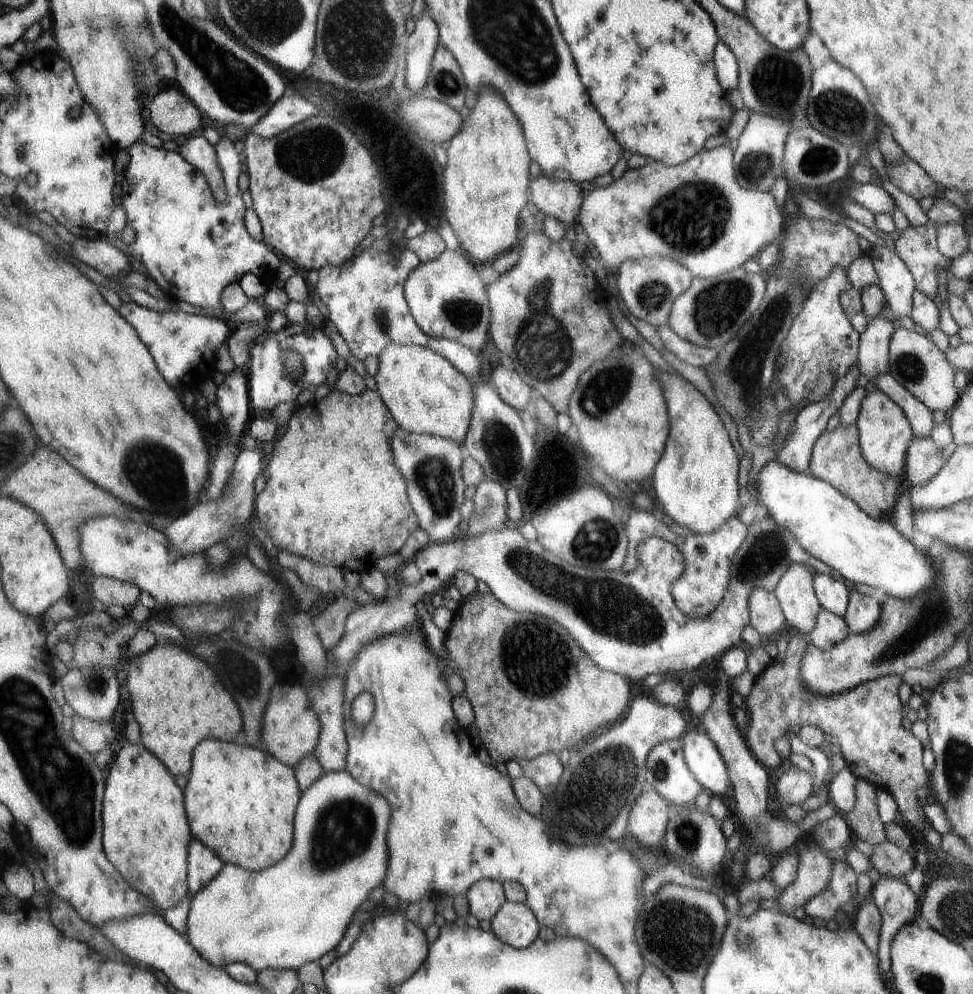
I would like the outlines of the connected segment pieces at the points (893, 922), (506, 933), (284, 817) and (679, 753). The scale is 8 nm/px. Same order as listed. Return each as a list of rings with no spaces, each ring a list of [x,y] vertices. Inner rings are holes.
[[[881,876],[872,885],[870,899],[881,912],[879,938],[879,970],[883,975],[891,972],[891,942],[896,931],[903,925],[914,923],[920,900],[904,879]]]
[[[507,901],[492,920],[492,930],[516,948],[528,948],[540,938],[541,922],[528,903]]]
[[[204,740],[204,744],[200,744],[198,752],[195,754],[196,764],[193,766],[193,772],[189,776],[190,780],[185,788],[186,795],[190,794],[187,800],[187,811],[191,827],[196,839],[201,840],[206,846],[210,846],[214,850],[218,859],[222,859],[224,863],[241,866],[249,871],[263,871],[267,868],[273,867],[276,862],[284,860],[288,856],[288,852],[294,848],[294,838],[296,838],[295,824],[297,821],[297,812],[299,811],[299,804],[303,798],[303,791],[300,790],[298,784],[298,777],[295,768],[288,766],[284,761],[275,757],[272,753],[265,750],[253,747],[250,744],[240,745],[222,740]]]
[[[681,739],[659,744],[647,762],[647,782],[665,796],[670,804],[692,808],[702,792],[702,785],[685,757]]]

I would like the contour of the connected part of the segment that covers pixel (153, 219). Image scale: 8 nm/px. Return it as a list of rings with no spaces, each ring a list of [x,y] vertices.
[[[221,133],[220,140],[214,146],[227,184],[228,198],[225,204],[218,204],[207,174],[182,154],[152,147],[143,141],[129,148],[131,161],[119,185],[121,202],[128,218],[127,239],[130,241],[131,254],[147,268],[148,277],[155,280],[165,296],[173,296],[176,300],[184,300],[210,311],[224,310],[220,298],[226,286],[240,282],[248,273],[273,280],[286,262],[284,257],[266,242],[258,240],[247,227],[249,208],[240,188],[246,162],[244,156],[238,154],[235,141]]]

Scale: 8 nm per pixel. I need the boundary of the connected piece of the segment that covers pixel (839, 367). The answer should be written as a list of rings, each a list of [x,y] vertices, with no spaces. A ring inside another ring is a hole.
[[[832,267],[831,273],[813,286],[802,312],[794,319],[780,344],[774,377],[793,403],[791,409],[800,408],[801,402],[808,405],[826,397],[838,377],[857,364],[860,335],[850,325],[839,301],[839,296],[850,287],[844,269]]]

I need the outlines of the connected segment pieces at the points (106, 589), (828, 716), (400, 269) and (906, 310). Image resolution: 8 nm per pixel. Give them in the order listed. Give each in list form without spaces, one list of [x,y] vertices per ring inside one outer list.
[[[106,575],[96,576],[93,583],[93,596],[108,606],[123,606],[131,610],[140,601],[142,589],[134,583]]]
[[[792,633],[784,658],[774,658],[761,674],[755,676],[754,686],[746,697],[750,723],[745,742],[749,749],[762,764],[779,767],[782,757],[774,749],[774,742],[801,726],[816,725],[838,738],[837,750],[856,778],[859,776],[890,792],[900,817],[923,833],[922,808],[918,808],[915,792],[917,788],[928,786],[929,772],[922,765],[922,743],[912,731],[902,727],[904,711],[899,688],[904,682],[901,675],[886,675],[832,696],[822,696],[809,691],[801,677],[800,666],[808,644],[805,636]]]
[[[368,247],[357,252],[353,258],[355,261],[350,266],[324,267],[316,289],[350,352],[364,361],[370,356],[380,358],[392,343],[420,345],[451,360],[466,376],[472,378],[480,374],[482,362],[475,349],[458,341],[430,336],[416,320],[407,299],[407,282],[422,260],[412,249],[396,248],[389,254],[388,251],[378,252]]]
[[[882,244],[873,245],[868,255],[878,275],[877,284],[894,314],[894,319],[909,316],[916,290],[912,273],[893,250]]]

